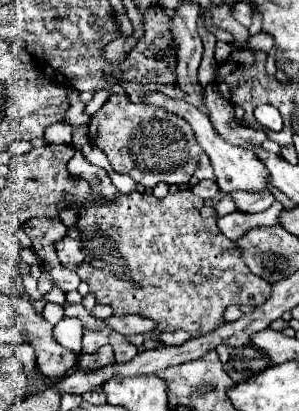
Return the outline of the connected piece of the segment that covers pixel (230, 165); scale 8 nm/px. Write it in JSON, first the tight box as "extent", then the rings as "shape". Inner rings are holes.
{"extent":[143,92,269,192],"shape":[[[143,92],[143,98],[145,98],[145,104],[151,104],[155,108],[163,108],[163,110],[167,110],[167,112],[183,118],[185,122],[189,122],[189,126],[193,128],[195,140],[199,140],[199,146],[211,158],[211,166],[215,170],[217,184],[219,184],[219,188],[223,192],[227,192],[227,190],[249,190],[249,192],[267,190],[269,176],[267,176],[267,170],[265,170],[263,162],[253,154],[253,150],[247,150],[247,148],[241,148],[241,146],[225,142],[221,138],[221,134],[213,128],[213,124],[211,124],[211,120],[209,120],[207,114],[199,112],[195,106],[187,104],[185,100],[173,100],[169,96],[165,96],[163,92]]]}

